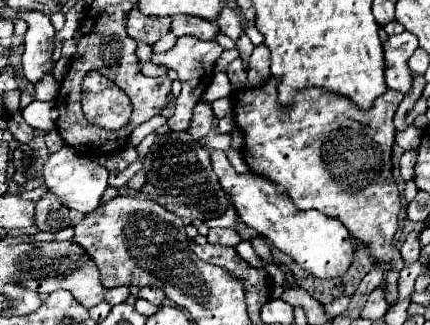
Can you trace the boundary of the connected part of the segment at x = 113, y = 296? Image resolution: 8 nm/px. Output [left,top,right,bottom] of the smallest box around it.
[107,287,130,305]

